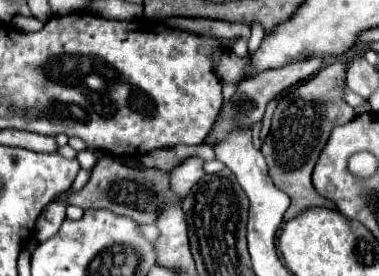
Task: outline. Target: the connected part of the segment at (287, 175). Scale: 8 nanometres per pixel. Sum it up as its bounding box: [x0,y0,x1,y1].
[261,62,357,220]

